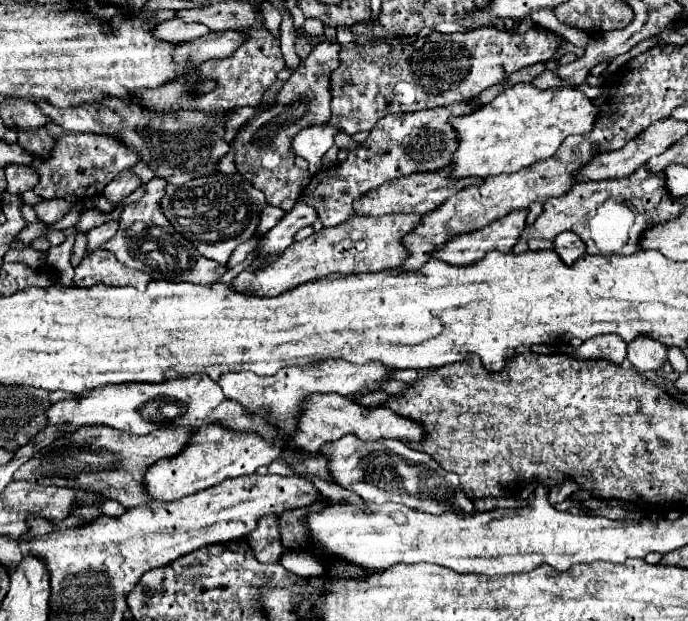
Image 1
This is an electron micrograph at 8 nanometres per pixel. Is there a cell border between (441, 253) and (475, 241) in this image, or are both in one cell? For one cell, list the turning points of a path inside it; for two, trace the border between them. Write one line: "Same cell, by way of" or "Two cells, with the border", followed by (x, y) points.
Same cell, by way of (448, 250)

